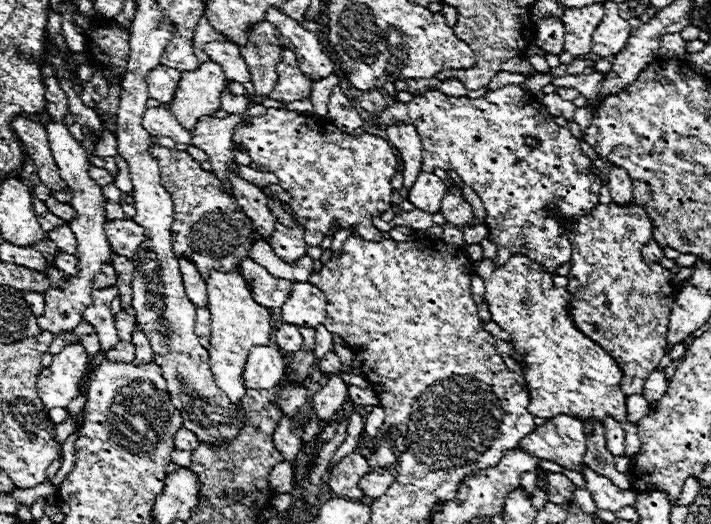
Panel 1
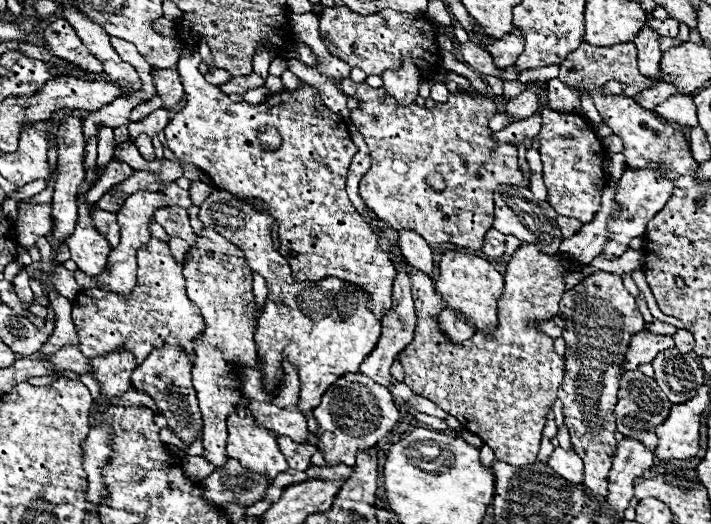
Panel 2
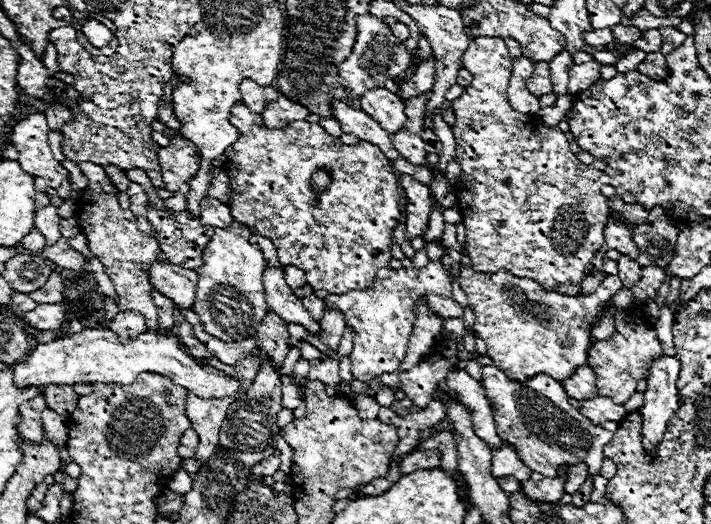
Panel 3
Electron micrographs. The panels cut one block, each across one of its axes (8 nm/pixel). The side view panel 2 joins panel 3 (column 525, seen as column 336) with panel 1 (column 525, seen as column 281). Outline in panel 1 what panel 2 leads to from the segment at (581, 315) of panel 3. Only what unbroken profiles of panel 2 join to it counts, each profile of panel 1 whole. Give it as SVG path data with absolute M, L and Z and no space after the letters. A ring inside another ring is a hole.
M514 254L502 268L495 268L491 260L482 259L474 263L473 271L484 278L484 298L492 320L510 334L516 360L524 364L522 372L530 392L530 412L546 420L568 414L582 422L596 420L600 424L610 416L626 430L626 456L638 456L642 446L638 424L628 422L626 394L620 390L624 372L606 350L574 326L566 310L570 294L564 288L554 288L552 276L524 254Z

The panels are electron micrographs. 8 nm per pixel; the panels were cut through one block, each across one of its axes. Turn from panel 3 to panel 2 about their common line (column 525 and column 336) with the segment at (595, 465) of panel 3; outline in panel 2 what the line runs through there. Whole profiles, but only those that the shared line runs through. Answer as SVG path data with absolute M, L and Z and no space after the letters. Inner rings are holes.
M344 374L338 378L322 396L320 406L312 410L320 424L318 448L324 452L326 466L336 466L344 462L352 466L360 448L368 448L388 438L390 432L400 424L402 416L396 408L392 394L386 386L380 386L364 374Z

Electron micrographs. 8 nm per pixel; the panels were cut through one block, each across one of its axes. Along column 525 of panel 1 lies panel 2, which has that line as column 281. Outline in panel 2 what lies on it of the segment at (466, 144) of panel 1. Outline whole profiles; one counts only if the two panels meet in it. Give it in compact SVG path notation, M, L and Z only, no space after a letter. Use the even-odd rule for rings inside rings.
M184 48L178 62L178 74L182 78L186 90L186 106L168 122L164 128L168 148L184 162L190 162L204 170L212 184L218 190L232 192L234 196L252 202L252 208L262 208L270 216L278 220L278 236L280 248L278 252L288 260L292 266L292 276L298 282L304 280L322 280L326 276L334 276L340 280L348 280L364 288L372 300L370 310L382 318L386 310L392 308L392 282L396 278L396 270L392 260L386 252L380 250L378 238L364 222L364 218L356 212L346 196L346 174L358 146L350 140L348 124L344 118L334 114L330 108L324 106L318 90L306 82L300 82L296 90L280 90L266 98L262 104L248 104L248 102L232 102L220 88L208 84L204 76L198 72L200 64L198 48ZM270 126L276 128L282 136L282 144L278 150L266 150L260 140L260 128Z

